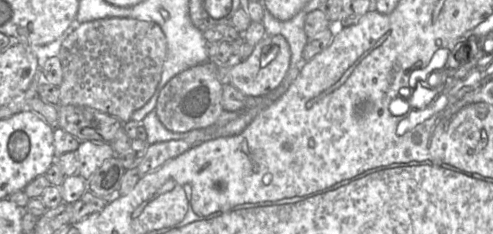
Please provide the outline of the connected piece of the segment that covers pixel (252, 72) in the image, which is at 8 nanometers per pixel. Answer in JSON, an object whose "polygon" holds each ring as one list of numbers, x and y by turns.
{"polygon":[[266,35,248,59,229,68,230,83,248,97,264,96,281,84,290,57,290,47,283,36]]}

